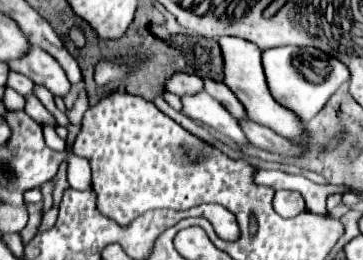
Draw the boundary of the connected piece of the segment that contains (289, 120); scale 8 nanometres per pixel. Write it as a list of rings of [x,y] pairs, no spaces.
[[[219,37],[217,41],[219,41],[221,53],[223,53],[223,83],[243,103],[247,117],[255,123],[261,123],[261,125],[273,129],[275,133],[279,133],[287,139],[301,139],[303,125],[297,119],[297,115],[293,111],[287,111],[279,103],[275,103],[271,93],[267,91],[267,81],[265,81],[263,67],[261,67],[261,49],[255,43],[239,39],[239,37]]]

